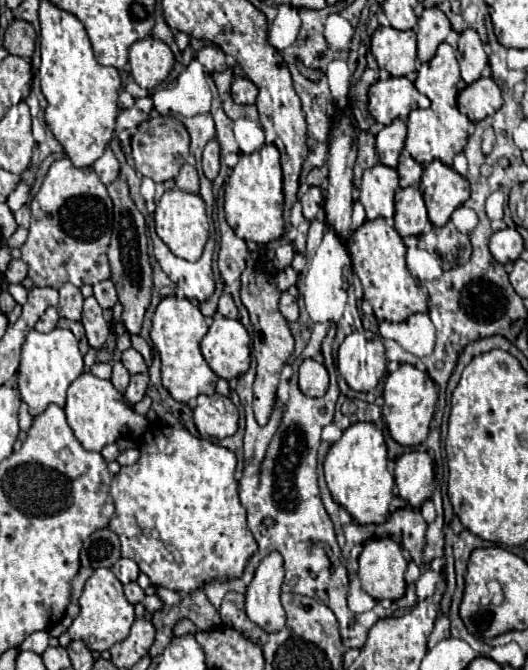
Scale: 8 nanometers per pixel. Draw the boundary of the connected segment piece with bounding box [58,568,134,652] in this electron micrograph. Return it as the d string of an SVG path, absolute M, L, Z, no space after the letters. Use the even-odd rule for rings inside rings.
M102 568L102 570L94 570L94 574L86 580L84 592L80 596L80 614L74 618L72 626L68 628L68 632L64 632L58 642L60 646L68 646L70 640L74 638L82 638L90 650L106 650L116 642L122 642L128 632L130 626L134 622L134 606L126 600L124 592L122 592L122 584L120 580L114 576L112 570Z

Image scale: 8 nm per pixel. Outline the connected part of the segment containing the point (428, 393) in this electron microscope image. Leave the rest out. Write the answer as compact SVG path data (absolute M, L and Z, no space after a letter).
M400 364L400 368L392 374L388 374L384 382L384 406L382 416L386 420L390 436L400 446L418 446L426 440L430 420L434 416L434 404L438 400L438 392L434 388L434 382L430 376L422 370L418 370L412 364Z

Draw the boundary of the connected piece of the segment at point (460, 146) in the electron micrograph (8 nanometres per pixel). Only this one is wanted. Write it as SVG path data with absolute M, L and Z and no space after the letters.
M442 42L438 46L436 56L422 64L416 78L416 88L424 96L430 98L428 110L416 110L408 116L408 138L406 138L406 152L420 164L428 164L432 160L440 160L446 166L452 166L452 158L464 150L468 140L468 126L470 120L458 112L456 96L458 96L458 82L460 82L460 70L456 52L450 44Z

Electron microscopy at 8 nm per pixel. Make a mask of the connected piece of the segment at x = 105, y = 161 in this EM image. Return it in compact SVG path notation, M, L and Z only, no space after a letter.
M106 148L106 152L92 164L92 168L98 172L100 180L106 186L110 182L114 182L118 178L118 174L120 174L120 164L118 164L118 160L116 160L116 156L114 156L114 152L110 148Z

